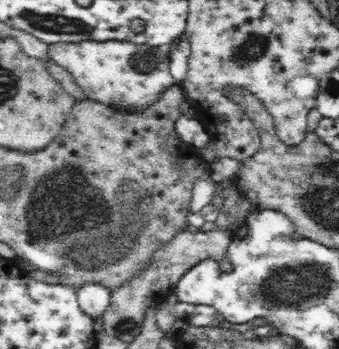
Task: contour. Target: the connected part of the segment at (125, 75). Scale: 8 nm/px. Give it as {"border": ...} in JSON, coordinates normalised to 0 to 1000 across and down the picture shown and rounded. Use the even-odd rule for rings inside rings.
{"border":[[[274,115],[221,123],[156,123],[142,132],[153,175],[186,189],[215,215],[221,235],[245,255],[263,289],[330,295],[333,309],[366,321],[404,321],[451,301],[484,264],[522,241],[501,209],[493,149],[499,132],[445,132],[395,120],[280,120]]]}

